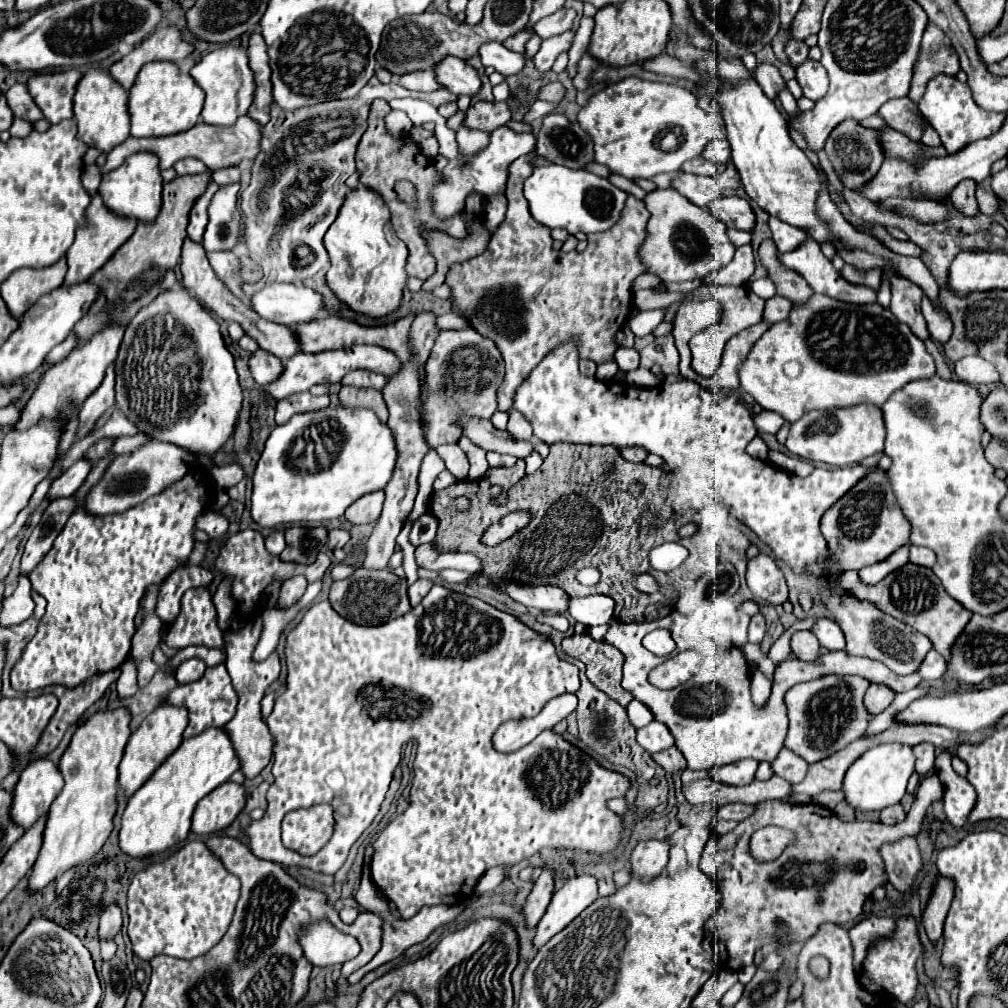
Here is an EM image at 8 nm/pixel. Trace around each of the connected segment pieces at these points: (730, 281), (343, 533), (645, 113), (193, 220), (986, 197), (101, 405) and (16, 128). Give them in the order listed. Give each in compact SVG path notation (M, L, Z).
M751 244L739 246L735 250L735 260L727 268L733 268L729 272L729 276L727 276L727 286L743 286L743 284L747 284L749 278L751 278L751 274L753 274L753 270L755 270Z
M333 528L333 530L329 530L329 548L333 550L333 548L343 548L345 544L347 544L347 540L349 540L349 532L347 530L341 530L341 528Z
M623 78L595 92L579 110L577 122L593 138L595 162L631 180L679 170L721 132L719 120L703 112L691 92L675 84L641 78Z
M209 182L209 190L205 190L205 194L201 194L201 198L193 204L193 210L191 210L191 216L189 216L187 234L195 242L201 242L201 236L203 236L205 226L207 226L207 206L209 206L211 196L217 192L217 188L219 186L215 182Z
M977 186L977 202L979 202L981 212L985 212L985 214L989 214L989 216L995 212L997 200L995 200L995 194L993 194L993 192L987 192L987 190L983 190L983 188Z
M109 366L109 370L105 372L103 384L83 402L81 412L79 412L79 432L77 438L85 436L95 422L105 414L105 410L109 410L111 406L115 406L115 366Z
M15 118L11 128L9 128L11 136L27 136L31 130L33 130L33 126L29 122L25 122L25 120L19 120L19 118Z

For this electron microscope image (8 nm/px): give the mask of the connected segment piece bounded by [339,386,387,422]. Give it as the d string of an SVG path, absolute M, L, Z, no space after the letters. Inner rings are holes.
M341 386L339 392L341 404L343 406L353 406L353 408L369 408L373 410L379 420L387 420L387 406L383 402L383 394L373 388L353 388L353 386Z

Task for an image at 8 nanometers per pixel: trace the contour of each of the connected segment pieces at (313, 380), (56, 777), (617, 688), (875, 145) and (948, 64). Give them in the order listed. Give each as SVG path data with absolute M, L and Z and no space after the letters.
M351 346L349 350L329 350L329 354L301 354L299 352L285 362L283 376L275 384L265 386L265 390L273 398L281 400L291 394L305 392L313 384L339 384L347 372L357 370L357 368L379 372L387 378L393 378L393 374L397 374L397 370L401 370L401 360L391 350L385 350L381 346Z
M33 760L23 772L13 790L11 818L23 830L43 818L63 788L63 778L51 760Z
M573 634L563 638L565 654L587 664L587 678L609 698L619 702L623 708L633 700L631 692L621 686L623 654L603 640L593 640L589 634Z
M853 118L837 124L833 128L833 132L829 134L827 144L825 144L825 152L827 152L827 156L829 156L829 160L831 160L833 168L835 168L835 172L839 174L839 180L843 182L845 188L855 190L855 188L863 186L865 182L869 182L877 174L879 166L885 160L885 150L881 146L879 136L881 136L881 130L861 126Z
M927 24L919 62L915 66L915 76L911 82L909 98L917 104L923 97L927 83L937 74L955 76L959 72L959 58L951 40L933 24Z

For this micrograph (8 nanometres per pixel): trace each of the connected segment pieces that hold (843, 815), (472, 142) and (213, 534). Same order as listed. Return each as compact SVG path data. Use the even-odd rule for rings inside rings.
M845 800L837 804L834 813L844 821L852 821L855 819L854 809Z
M459 128L457 132L457 146L461 154L475 154L477 150L485 148L489 144L489 134L479 132L479 130L469 130L469 128Z
M207 510L197 517L197 529L206 532L211 538L223 539L227 536L228 519L220 510Z

